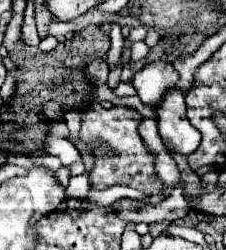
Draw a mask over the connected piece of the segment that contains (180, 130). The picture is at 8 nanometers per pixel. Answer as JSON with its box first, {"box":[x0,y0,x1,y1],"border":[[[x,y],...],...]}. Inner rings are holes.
{"box":[156,93,200,159],"border":[[[170,93],[162,103],[162,109],[156,109],[158,115],[158,133],[172,147],[172,151],[188,159],[200,145],[200,133],[194,129],[186,117],[184,93]]]}

